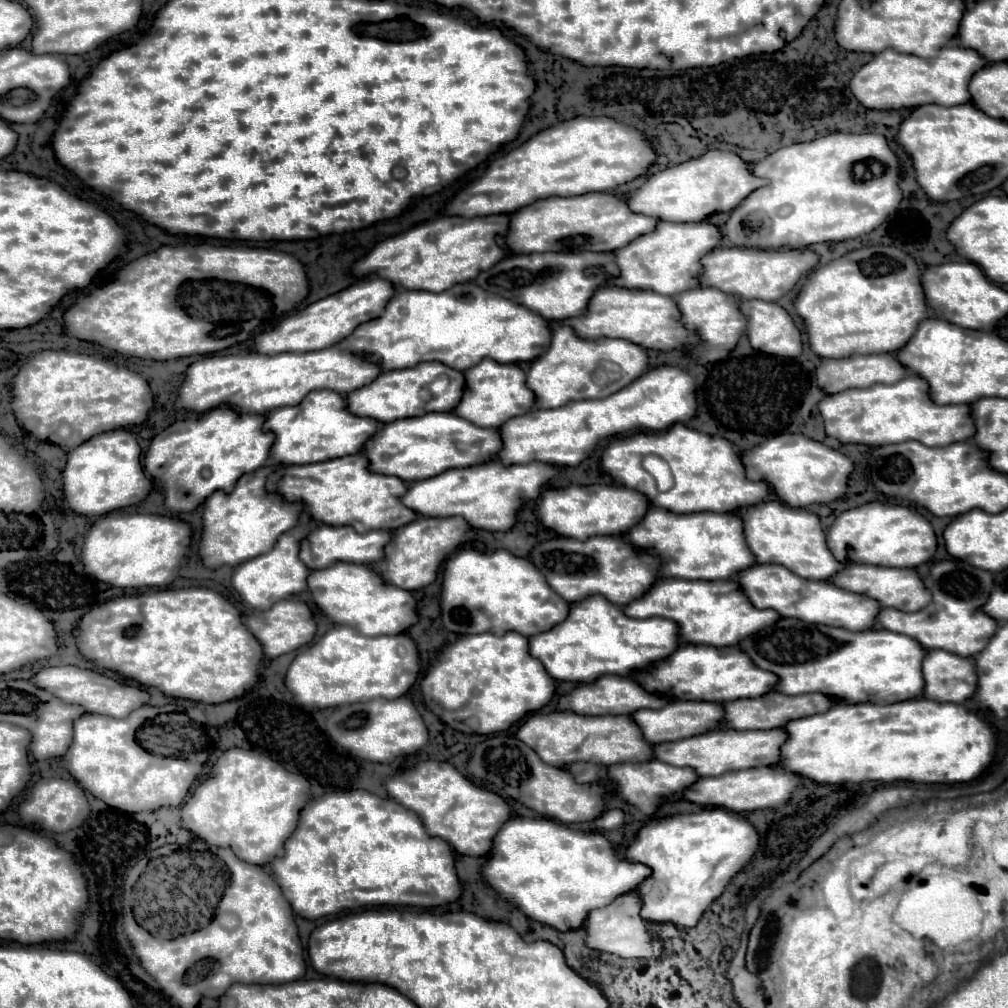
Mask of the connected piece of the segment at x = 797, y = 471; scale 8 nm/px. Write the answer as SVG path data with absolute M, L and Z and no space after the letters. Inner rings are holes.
M782 433L770 437L750 451L742 453L742 465L746 469L746 477L752 481L764 481L772 487L772 491L790 507L808 507L812 503L832 503L846 491L848 475L852 473L852 461L804 435Z

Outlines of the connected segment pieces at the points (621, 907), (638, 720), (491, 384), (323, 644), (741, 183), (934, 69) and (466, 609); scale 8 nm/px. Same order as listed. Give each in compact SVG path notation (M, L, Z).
M634 891L616 897L606 907L600 907L600 909L590 911L588 917L586 917L586 921L584 921L584 925L582 925L582 929L586 933L584 945L588 949L592 949L592 951L598 951L598 953L614 953L614 955L624 957L624 959L658 957L660 951L662 951L662 945L656 939L652 939L652 935L648 931L650 923L644 921L638 915L638 911L640 911L640 899L638 899L638 895Z
M668 701L662 709L638 709L630 715L630 719L640 727L642 737L650 745L658 745L714 731L722 719L722 705L710 705L706 701Z
M490 359L480 361L478 365L464 371L464 393L458 407L452 409L458 417L468 419L476 427L494 427L498 429L510 417L528 413L534 407L534 393L526 387L526 375L518 365L502 365Z
M332 627L326 631L320 641L312 643L308 649L296 655L290 663L284 685L294 695L294 699L312 709L326 709L336 705L346 705L354 701L372 701L372 699L398 699L402 697L418 677L418 649L408 635L382 635L382 637L366 637L350 627Z
M708 151L700 159L690 159L650 175L642 187L626 193L624 201L632 213L642 213L670 223L694 223L704 221L714 213L732 211L748 193L762 185L766 185L766 181L752 177L748 163L738 155L730 151Z
M946 45L940 49L936 57L922 59L914 55L904 55L894 49L886 49L874 55L872 61L862 65L850 79L850 91L858 99L858 103L866 109L892 111L906 107L920 107L928 103L936 103L942 107L954 107L970 101L968 81L972 73L976 73L982 65L982 57L960 45Z
M462 547L444 563L440 609L442 627L456 635L516 631L530 637L564 621L570 603L546 585L542 573L538 573L528 559L514 557L504 549L484 553L474 547Z

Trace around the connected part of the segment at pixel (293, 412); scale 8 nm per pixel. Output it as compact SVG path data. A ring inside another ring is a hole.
M324 389L310 391L302 403L294 407L280 407L270 411L266 415L264 429L274 433L270 461L282 465L304 465L360 453L364 441L376 433L378 423L348 413L344 407L344 395Z

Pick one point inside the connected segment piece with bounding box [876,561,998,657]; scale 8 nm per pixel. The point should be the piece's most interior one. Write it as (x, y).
(952, 622)

